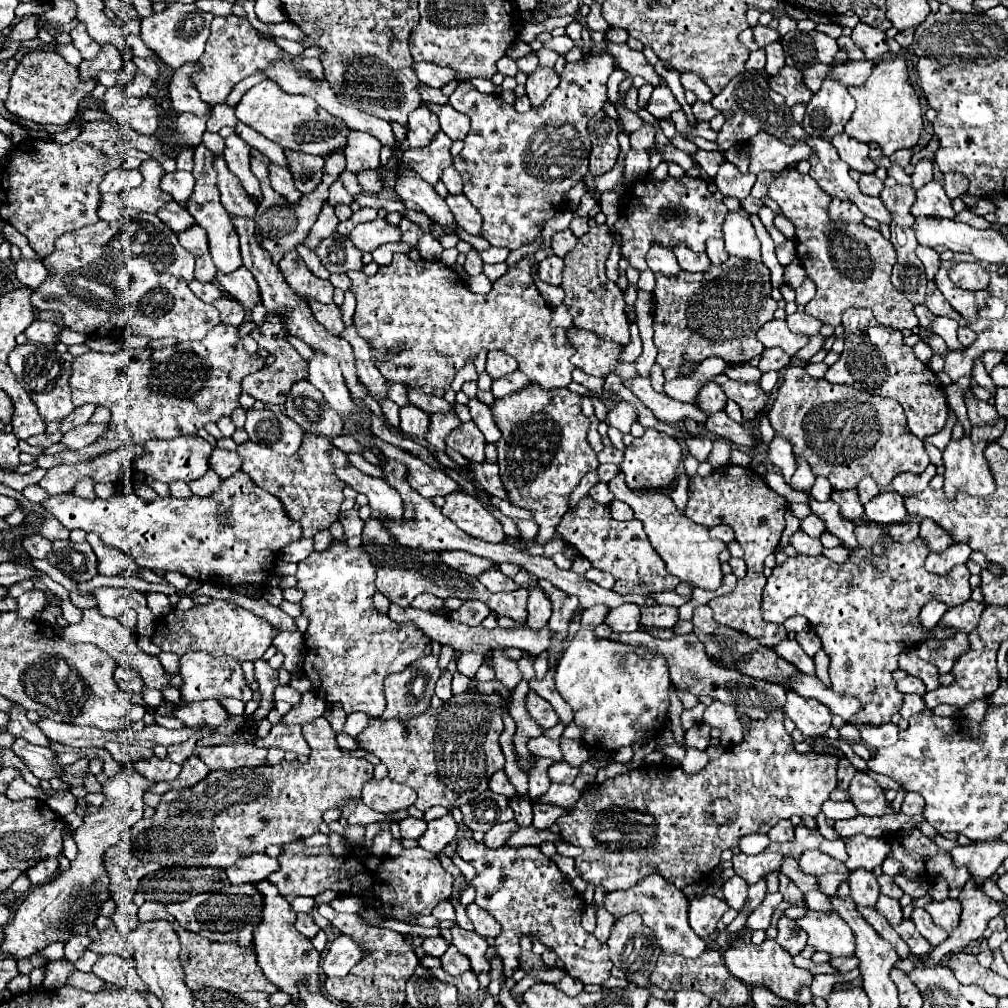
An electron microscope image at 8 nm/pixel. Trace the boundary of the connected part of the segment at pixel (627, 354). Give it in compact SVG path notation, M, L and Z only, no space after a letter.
M631 320L631 342L623 348L623 358L639 358L641 354L641 338L639 338L639 330L637 324Z

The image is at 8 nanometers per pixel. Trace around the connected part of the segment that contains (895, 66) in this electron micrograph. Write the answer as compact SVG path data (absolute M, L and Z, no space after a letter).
M893 56L875 64L873 74L867 78L863 86L849 86L849 94L855 98L857 108L851 120L845 126L845 132L859 142L875 142L881 146L885 156L901 148L915 148L919 142L919 132L923 126L923 114L919 106L919 98L909 84L905 60Z

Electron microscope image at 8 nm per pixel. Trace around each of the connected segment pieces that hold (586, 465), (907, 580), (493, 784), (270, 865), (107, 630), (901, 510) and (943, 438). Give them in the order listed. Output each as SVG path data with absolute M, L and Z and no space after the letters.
M531 384L527 390L521 390L517 394L505 396L495 400L491 408L495 422L501 430L501 440L497 442L499 452L499 474L503 480L503 486L507 490L507 498L513 506L525 508L531 512L531 518L539 524L539 532L535 536L535 542L547 544L555 536L555 528L563 514L569 510L569 494L579 484L579 480L595 470L599 466L595 450L587 442L587 432L591 420L581 410L581 396L571 392L569 388L555 388L555 390L543 390L541 386Z
M861 524L855 528L855 536L859 548L851 550L851 558L845 564L829 558L797 556L775 566L763 590L761 614L763 620L773 624L783 624L793 614L807 616L831 660L831 688L839 694L859 698L859 726L863 726L863 722L879 726L901 710L903 694L895 688L891 676L897 668L899 654L929 636L951 638L955 634L953 630L941 628L925 632L919 624L919 610L929 600L941 600L951 608L969 600L971 574L965 564L955 566L947 576L927 572L923 562L929 550L921 538L909 544L887 542L887 554L873 556L871 546L879 542L879 538L885 538L885 530Z
M499 770L499 772L495 772L495 774L491 776L491 780L489 780L489 790L497 792L497 794L503 794L503 796L507 796L507 798L513 798L513 796L517 794L517 790L515 790L515 786L509 782L505 770Z
M251 854L247 858L241 858L233 866L227 868L227 878L233 884L243 882L259 882L265 880L273 870L279 868L279 862L267 854Z
M97 606L85 608L81 622L61 626L61 628L59 628L59 636L61 636L63 640L67 640L67 642L73 642L73 644L77 644L77 642L91 642L91 644L99 646L99 648L105 650L119 666L127 666L127 668L137 670L137 672L141 674L141 678L143 678L143 682L145 682L147 688L157 688L157 690L161 690L163 686L169 684L169 680L167 680L167 676L165 676L165 670L163 670L161 662L157 660L157 656L145 654L145 652L137 646L137 638L131 636L131 634L119 624L117 618L107 618L107 616L103 616Z
M883 490L871 502L865 504L865 516L879 526L891 526L903 522L903 518L907 516L903 496L893 490Z
M951 412L951 414L949 414L949 420L947 420L943 430L935 435L925 438L924 442L933 444L939 450L943 451L951 440L952 429L953 426L955 426L955 422L957 422L957 418L955 418L955 414Z

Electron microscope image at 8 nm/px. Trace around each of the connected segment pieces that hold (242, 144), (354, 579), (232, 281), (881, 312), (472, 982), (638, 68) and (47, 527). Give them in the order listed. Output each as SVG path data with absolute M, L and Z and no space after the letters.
M231 134L225 140L223 158L225 158L229 170L243 182L243 188L247 190L247 194L259 202L261 188L259 188L259 180L255 178L255 174L249 168L249 150L251 150L251 146L245 140L241 140L237 134Z
M337 544L335 548L313 552L297 566L295 588L303 590L299 604L303 616L309 618L303 674L319 688L317 694L325 702L341 704L347 714L365 712L371 718L381 718L385 712L383 680L431 654L431 640L411 622L395 624L387 614L375 610L375 570L361 548L351 550Z
M239 266L239 270L235 270L231 274L217 274L217 282L231 298L241 302L247 310L251 310L253 304L257 304L261 300L259 286L257 286L253 274L245 266Z
M797 170L779 174L769 186L767 196L773 198L781 206L783 214L795 224L797 258L817 286L817 294L805 306L809 316L837 328L841 326L841 316L845 310L869 308L873 310L875 320L887 328L905 330L917 326L913 304L907 302L891 284L895 248L879 230L865 224L833 222L827 216L827 192L823 192L811 176L799 174Z
M431 968L431 974L435 974L435 978L439 978L445 984L453 984L459 990L463 1000L473 998L479 990L479 982L477 982L477 976L473 972L467 972L461 976L451 976L451 974L443 974L441 968Z
M607 40L607 52L615 58L615 62L621 70L629 72L631 76L643 76L645 82L649 82L653 86L659 86L661 78L655 74L653 66L645 60L643 52L631 50L627 44L615 44L611 40Z
M47 517L41 524L41 536L49 538L51 542L55 540L69 539L70 530L67 530L65 526L61 526L54 517Z

